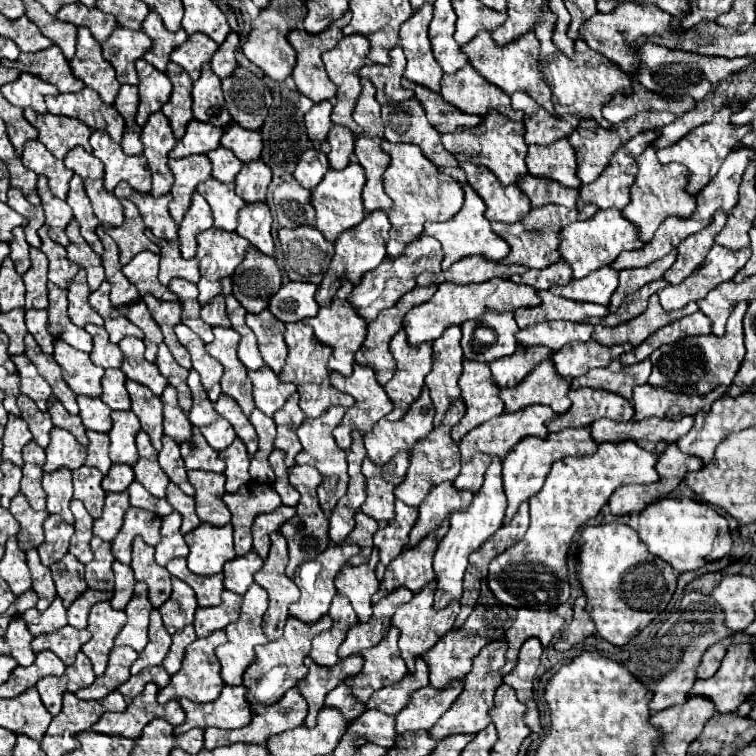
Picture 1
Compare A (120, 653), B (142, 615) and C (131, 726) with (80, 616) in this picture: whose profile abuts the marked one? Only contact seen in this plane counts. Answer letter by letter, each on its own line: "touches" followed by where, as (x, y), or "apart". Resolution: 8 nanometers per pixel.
A: apart
B: apart
C: apart

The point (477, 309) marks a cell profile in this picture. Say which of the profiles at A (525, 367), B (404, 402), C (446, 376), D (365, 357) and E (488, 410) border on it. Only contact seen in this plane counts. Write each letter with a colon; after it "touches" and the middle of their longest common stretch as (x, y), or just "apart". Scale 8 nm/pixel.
A: apart
B: touches (409, 343)
C: touches (444, 331)
D: touches (416, 305)
E: apart

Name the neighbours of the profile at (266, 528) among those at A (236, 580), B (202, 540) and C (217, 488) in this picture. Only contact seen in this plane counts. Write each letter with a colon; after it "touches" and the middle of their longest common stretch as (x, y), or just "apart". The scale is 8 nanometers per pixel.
A: touches (258, 554)
B: apart
C: apart

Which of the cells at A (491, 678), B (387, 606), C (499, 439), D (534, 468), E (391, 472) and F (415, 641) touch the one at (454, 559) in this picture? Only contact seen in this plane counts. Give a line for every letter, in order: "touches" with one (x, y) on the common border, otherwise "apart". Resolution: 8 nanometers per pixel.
A: apart
B: apart
C: touches (484, 473)
D: touches (503, 492)
E: apart
F: touches (433, 599)

